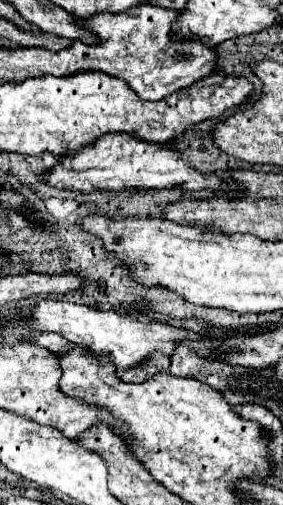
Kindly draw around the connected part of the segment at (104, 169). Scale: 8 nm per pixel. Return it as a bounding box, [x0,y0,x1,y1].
[39,133,227,193]

